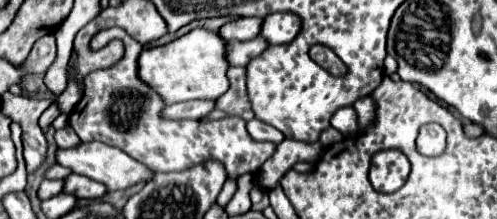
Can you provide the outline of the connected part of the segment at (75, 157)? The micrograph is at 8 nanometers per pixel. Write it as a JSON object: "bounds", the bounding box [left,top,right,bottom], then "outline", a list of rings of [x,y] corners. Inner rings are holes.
{"bounds":[56,141,152,191],"outline":[[[90,141],[90,143],[80,143],[74,149],[56,149],[56,163],[68,167],[72,173],[86,175],[98,183],[104,183],[108,191],[118,191],[118,189],[128,189],[132,183],[138,181],[148,181],[152,177],[152,171],[142,165],[140,161],[132,159],[118,147],[108,147],[106,143],[100,141]]]}

